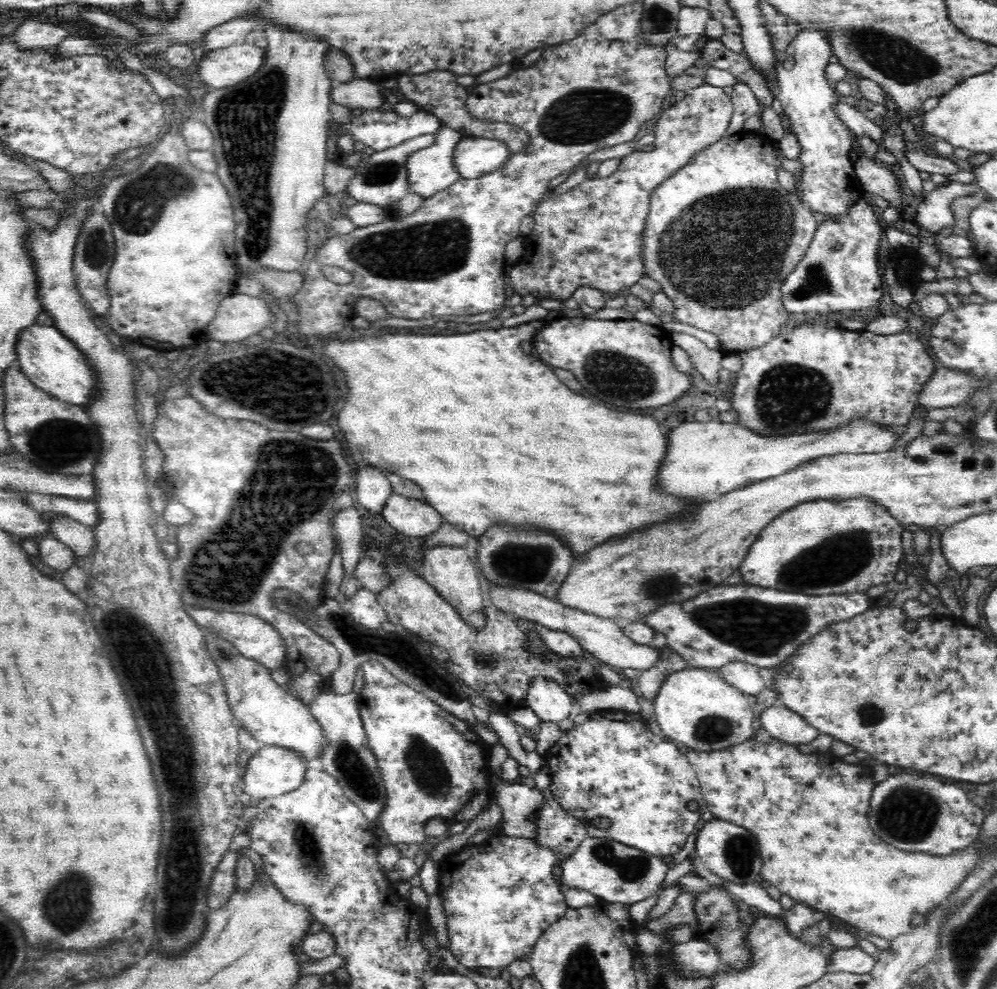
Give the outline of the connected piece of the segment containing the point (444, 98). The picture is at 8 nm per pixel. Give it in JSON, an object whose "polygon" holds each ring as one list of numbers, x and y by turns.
{"polygon":[[434,70,434,72,413,76,412,74,401,74,397,77,398,90,404,94,409,102,414,103,419,109,433,114,438,120,464,136,477,138,488,138,504,142,514,154,521,154,531,144,530,135,524,129,508,122,488,121,474,118,470,109,466,107,468,90,455,82,455,75,448,70]]}

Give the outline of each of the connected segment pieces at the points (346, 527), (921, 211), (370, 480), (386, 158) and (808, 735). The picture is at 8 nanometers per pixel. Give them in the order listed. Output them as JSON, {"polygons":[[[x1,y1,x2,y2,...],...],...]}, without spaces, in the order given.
{"polygons":[[[350,506,334,516,333,525,334,533,339,536,343,567,340,592,334,599,342,604,350,595,363,588,362,583,354,578,354,568,362,558,362,518,358,510]],[[948,181,938,184,925,193,925,199,916,204,907,214,918,228,938,233,942,228,953,228,954,211,950,202,956,197,976,192,975,183,964,184,959,181]],[[361,466,356,476,356,500,368,511,381,514,388,496,394,493,386,473,372,466]],[[423,134,406,142,402,142,393,148,376,151,356,168,356,176,350,180,346,191,348,195,358,200,358,202,368,202,372,205,388,208,392,203,404,198,410,194,410,181,408,181,408,171,406,171,406,162,408,156,418,150,427,148,434,143,435,134]],[[782,704,763,710,757,718,757,723,764,727,772,738,793,745,808,744,821,733,802,715]]]}

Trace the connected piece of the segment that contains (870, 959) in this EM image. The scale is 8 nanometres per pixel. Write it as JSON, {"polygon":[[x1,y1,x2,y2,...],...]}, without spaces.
{"polygon":[[858,946,847,949,836,949,831,956,829,972,870,973,876,966,877,957,868,955]]}

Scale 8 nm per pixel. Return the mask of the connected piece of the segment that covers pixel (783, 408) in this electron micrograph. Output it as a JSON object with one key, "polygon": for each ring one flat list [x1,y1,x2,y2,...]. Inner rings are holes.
{"polygon":[[817,314,817,320,804,322,788,329,782,326,778,336,775,336,770,342,762,346,742,351,739,356,742,360,742,368,733,374,734,387,732,388,732,405,738,413,736,424,753,430,756,434,769,436,770,438,784,438,784,436,792,436,792,434,804,434,804,432,822,432,822,430,834,430,834,428,842,428,844,424,848,424,852,418,867,420,868,422,877,422,878,424,894,424,896,426,905,426,910,421,910,416,914,414,916,408,918,393,921,391,923,384,934,374,936,370,936,360,933,356,926,353,924,344,916,336,916,331,905,331,900,334,890,334,888,338,878,339,874,333,868,330,851,331,843,329,835,325,832,320,832,314]]}

